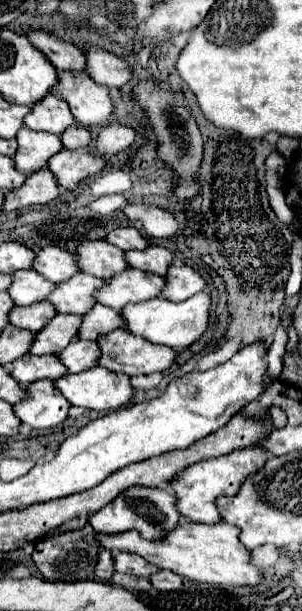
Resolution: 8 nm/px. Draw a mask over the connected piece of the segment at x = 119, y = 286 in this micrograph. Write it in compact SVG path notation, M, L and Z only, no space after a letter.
M127 268L125 272L113 276L109 284L101 288L101 292L97 292L97 302L119 312L125 304L155 298L161 286L163 286L161 276Z

